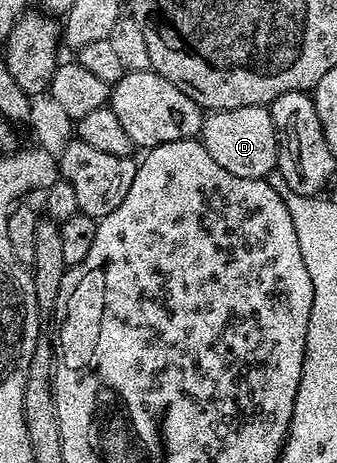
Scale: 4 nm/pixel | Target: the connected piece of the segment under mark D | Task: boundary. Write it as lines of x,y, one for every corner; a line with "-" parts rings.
240,106
236,110
211,111
203,119
200,139
204,150
228,174
236,174
236,178
252,178
264,180
278,167
278,135
276,126
272,122
272,114
266,106

